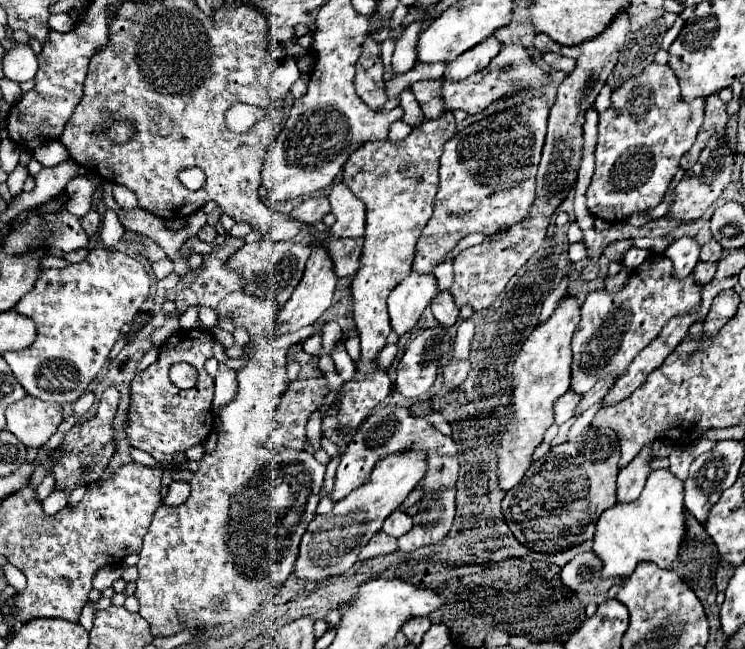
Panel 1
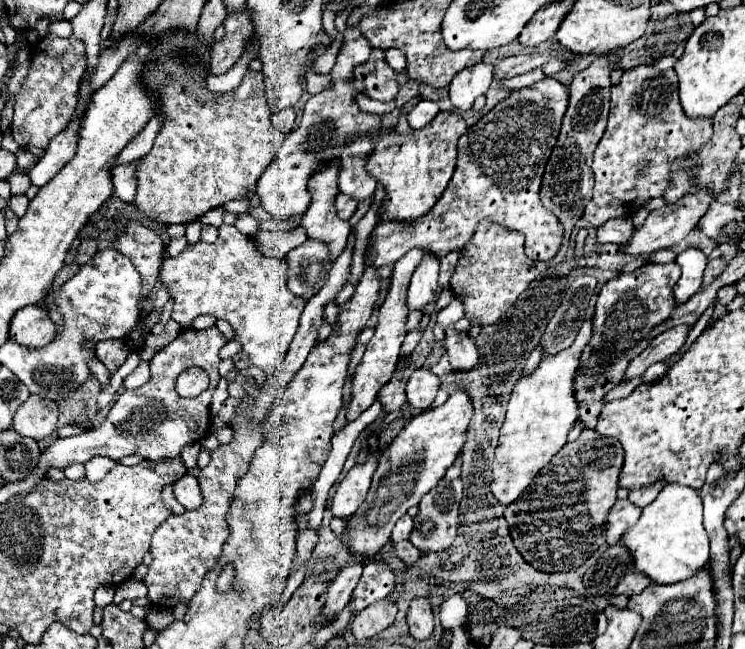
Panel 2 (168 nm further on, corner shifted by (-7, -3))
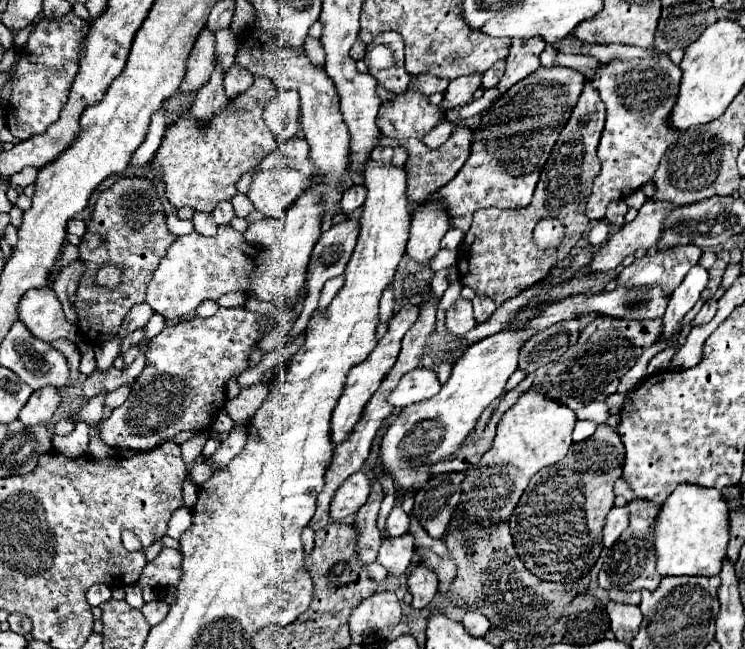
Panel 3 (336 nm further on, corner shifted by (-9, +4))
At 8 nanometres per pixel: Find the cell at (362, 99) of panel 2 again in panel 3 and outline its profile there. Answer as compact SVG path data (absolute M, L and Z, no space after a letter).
M308 38L306 44L304 44L304 48L308 50L312 62L316 62L316 64L322 66L322 62L324 62L324 54L322 54L322 46L320 46L320 42L314 40L314 38Z

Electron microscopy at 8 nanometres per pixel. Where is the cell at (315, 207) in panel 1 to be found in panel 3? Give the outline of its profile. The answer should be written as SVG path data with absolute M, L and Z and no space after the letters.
M352 186L350 190L346 190L344 192L344 196L342 196L342 202L340 202L340 206L342 206L342 212L344 214L352 214L356 208L360 208L362 204L364 204L364 200L366 200L366 190L364 190L364 186Z

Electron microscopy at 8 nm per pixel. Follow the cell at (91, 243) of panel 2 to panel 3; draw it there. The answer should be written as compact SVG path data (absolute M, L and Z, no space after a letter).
M72 262L68 268L62 270L62 274L52 282L52 288L62 302L66 320L70 324L76 324L76 312L74 312L74 296L76 296L76 286L78 280L82 278L82 262Z

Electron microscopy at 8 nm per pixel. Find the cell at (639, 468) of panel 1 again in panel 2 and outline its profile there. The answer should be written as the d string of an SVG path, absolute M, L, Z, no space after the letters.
M618 499L616 505L612 507L610 515L608 515L608 535L606 535L606 541L608 545L616 545L618 543L618 537L630 529L638 517L640 517L640 507L634 505L630 499Z

